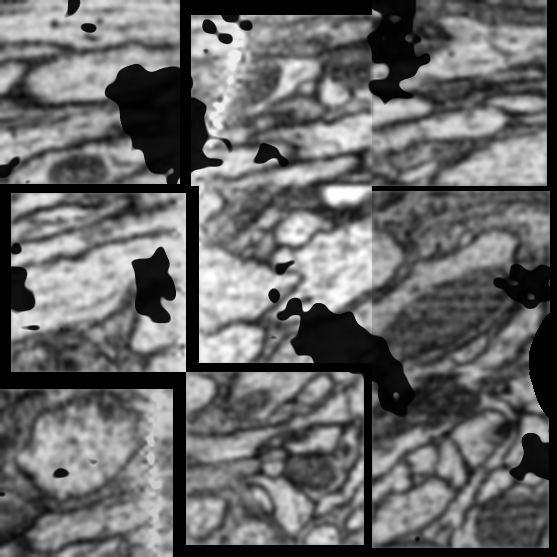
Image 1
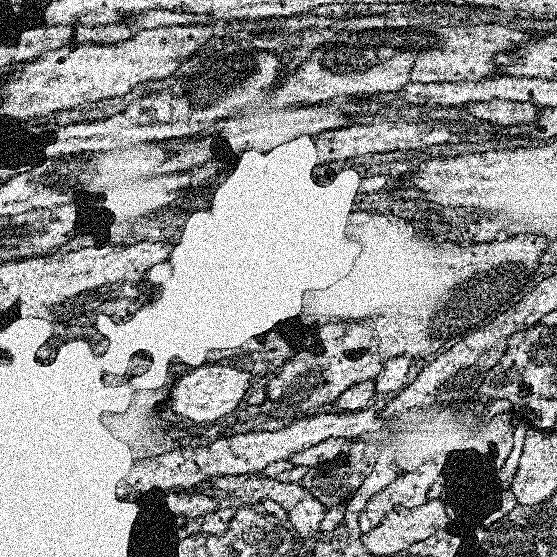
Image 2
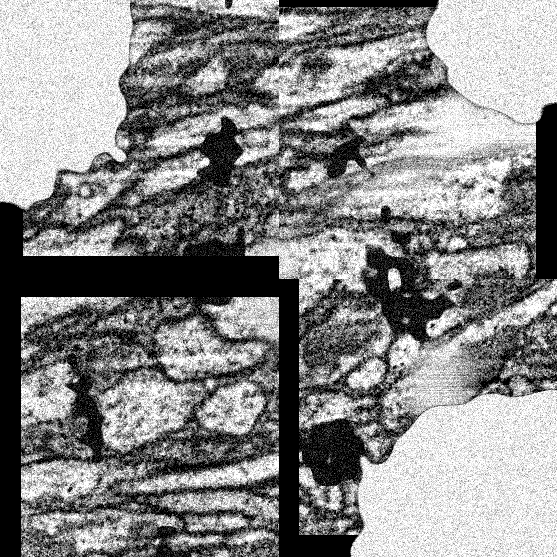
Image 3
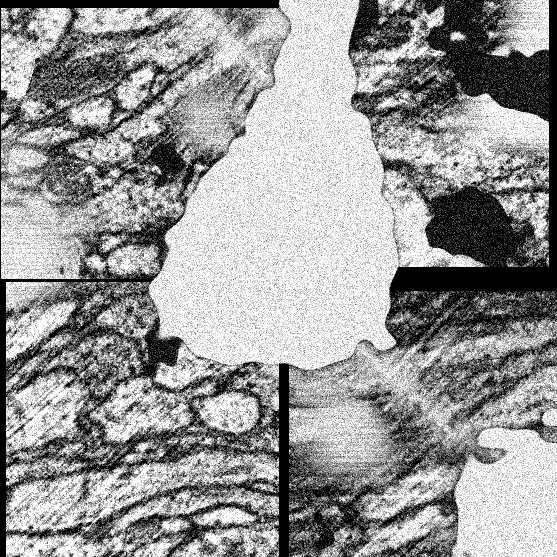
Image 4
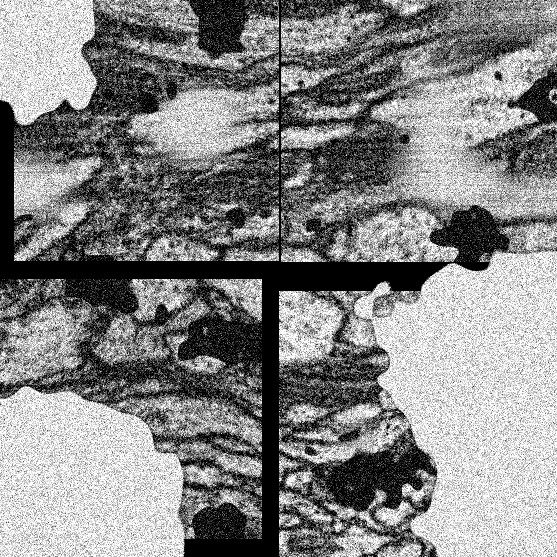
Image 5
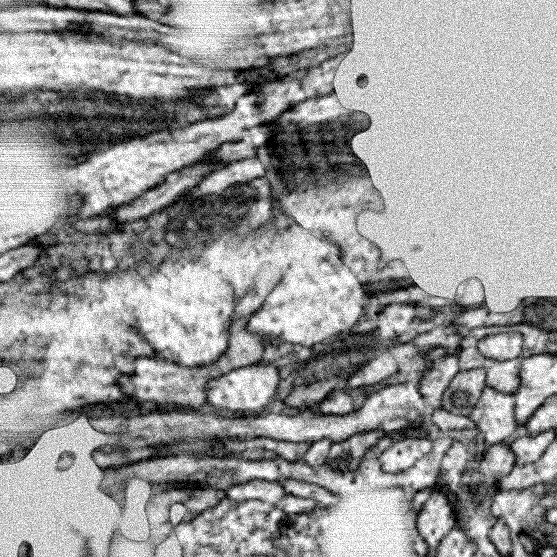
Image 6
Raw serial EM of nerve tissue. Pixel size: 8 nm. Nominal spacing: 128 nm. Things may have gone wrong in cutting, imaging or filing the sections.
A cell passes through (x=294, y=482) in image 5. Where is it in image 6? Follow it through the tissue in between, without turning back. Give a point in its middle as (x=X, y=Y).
(x=318, y=455)

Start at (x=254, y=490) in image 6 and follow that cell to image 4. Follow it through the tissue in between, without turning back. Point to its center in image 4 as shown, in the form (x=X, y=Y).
(x=220, y=517)

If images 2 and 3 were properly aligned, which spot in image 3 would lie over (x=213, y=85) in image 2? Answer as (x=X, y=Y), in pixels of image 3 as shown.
(x=229, y=62)

